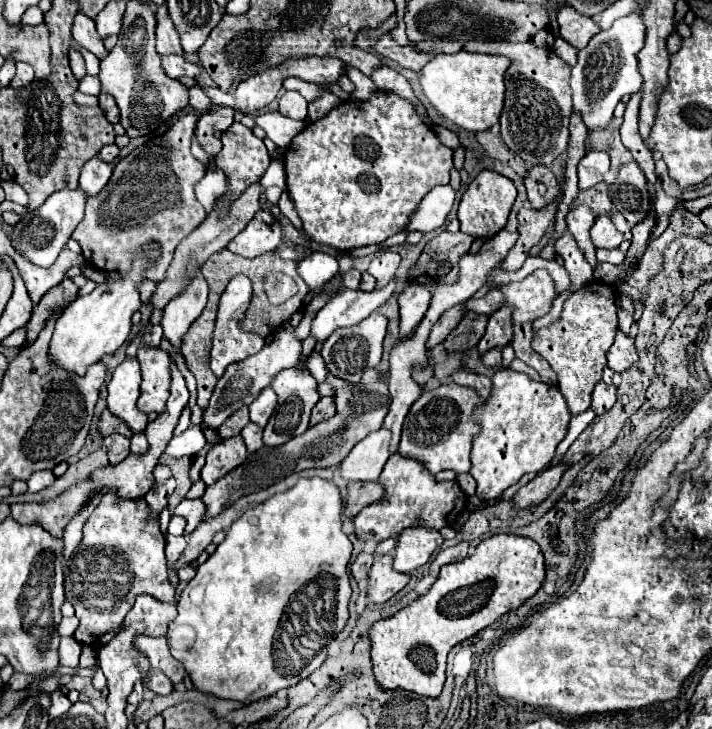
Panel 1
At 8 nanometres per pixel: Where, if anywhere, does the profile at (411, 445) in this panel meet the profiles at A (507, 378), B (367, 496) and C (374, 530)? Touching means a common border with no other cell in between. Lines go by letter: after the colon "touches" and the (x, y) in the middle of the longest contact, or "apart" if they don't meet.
A: touches (474, 435)
B: apart
C: touches (417, 461)

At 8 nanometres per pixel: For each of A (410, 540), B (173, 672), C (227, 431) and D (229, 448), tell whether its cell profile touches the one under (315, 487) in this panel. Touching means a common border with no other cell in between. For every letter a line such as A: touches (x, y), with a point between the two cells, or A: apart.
A: apart
B: touches (173, 655)
C: apart
D: apart

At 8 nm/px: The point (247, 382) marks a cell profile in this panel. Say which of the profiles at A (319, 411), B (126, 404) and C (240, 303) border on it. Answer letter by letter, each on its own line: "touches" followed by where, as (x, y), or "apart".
A: apart
B: apart
C: touches (239, 360)

